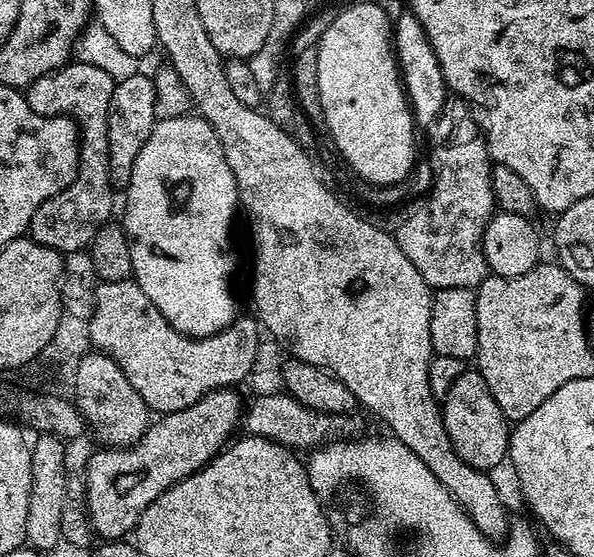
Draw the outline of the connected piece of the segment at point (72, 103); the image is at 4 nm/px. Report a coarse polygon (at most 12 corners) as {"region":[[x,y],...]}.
{"region":[[80,62],[35,78],[25,100],[77,126],[77,177],[47,198],[28,237],[88,249],[110,223],[107,114],[115,81]]}

